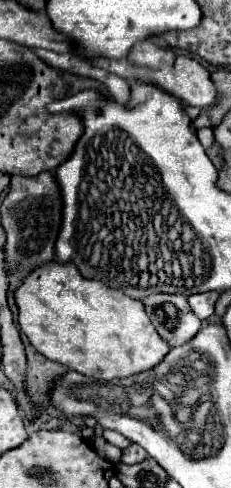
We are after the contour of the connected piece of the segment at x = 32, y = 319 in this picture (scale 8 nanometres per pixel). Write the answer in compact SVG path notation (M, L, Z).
M48 262L36 268L16 290L16 304L20 328L28 336L30 344L48 360L54 360L68 370L76 370L84 376L98 380L126 378L144 370L152 370L152 366L158 366L170 352L168 342L164 342L160 334L156 334L156 328L144 312L144 304L140 300L132 300L122 290L108 288L102 282L82 278L72 262Z

